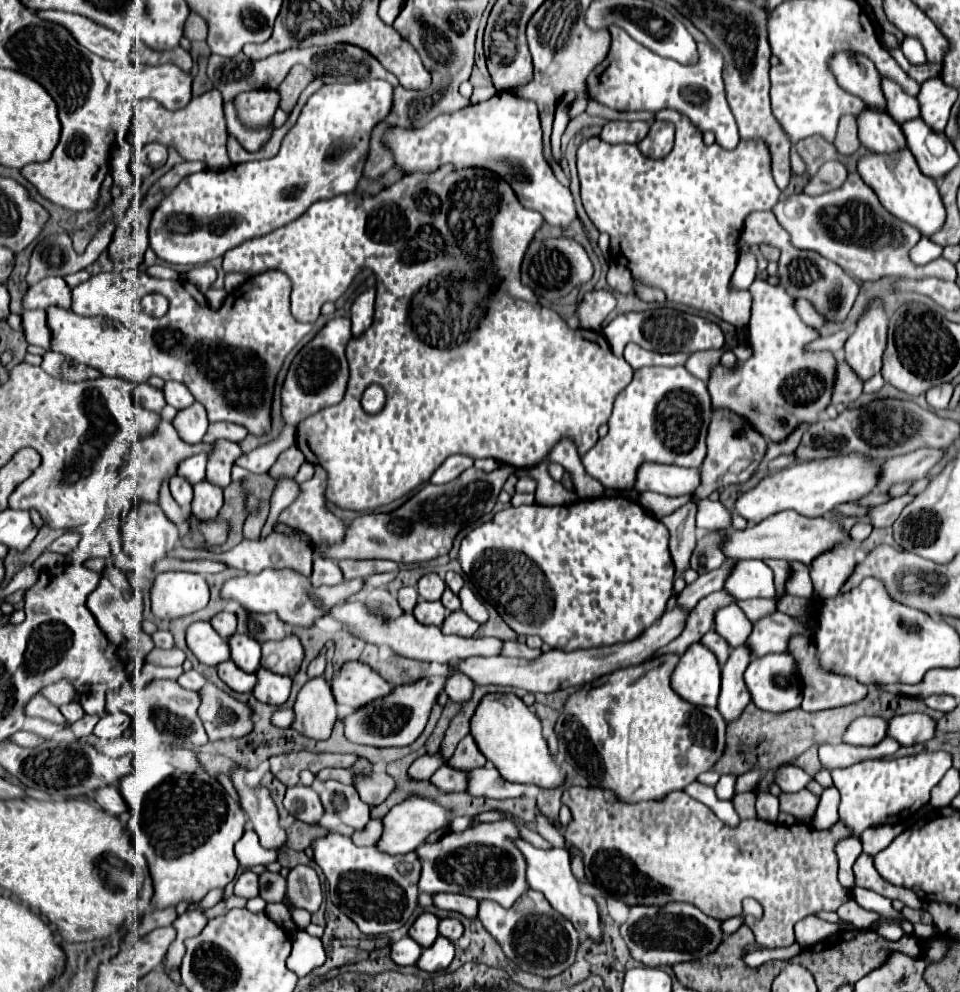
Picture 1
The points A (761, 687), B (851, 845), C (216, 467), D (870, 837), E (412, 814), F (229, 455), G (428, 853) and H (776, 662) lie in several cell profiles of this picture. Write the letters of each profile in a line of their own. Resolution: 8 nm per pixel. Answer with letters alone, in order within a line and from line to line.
A H
B
C F
D
E
G

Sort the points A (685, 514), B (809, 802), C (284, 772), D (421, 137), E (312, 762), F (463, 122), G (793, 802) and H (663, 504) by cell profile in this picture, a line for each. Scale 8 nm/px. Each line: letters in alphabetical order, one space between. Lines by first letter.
A
B G
C E
D F
H

